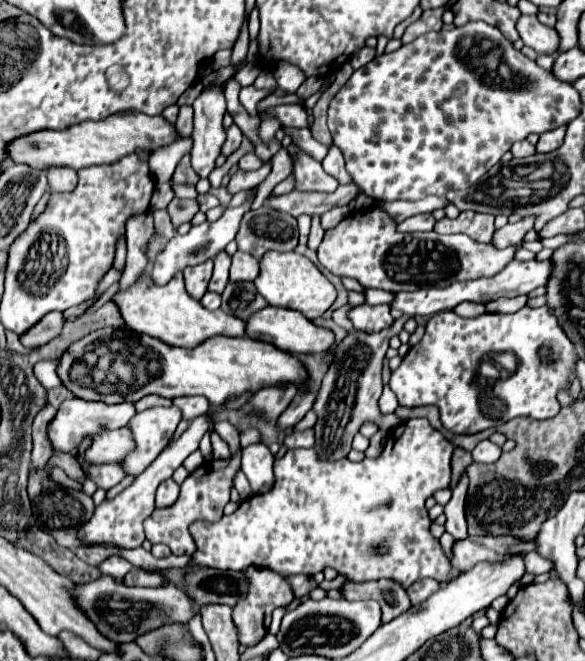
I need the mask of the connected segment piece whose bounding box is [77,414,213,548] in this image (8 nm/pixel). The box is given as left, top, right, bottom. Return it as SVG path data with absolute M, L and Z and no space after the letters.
M203 414L203 416L197 416L195 420L191 420L189 428L173 442L169 444L155 460L153 464L143 472L139 474L131 486L127 486L121 494L117 494L115 498L111 500L103 500L89 522L85 522L79 530L77 530L77 538L87 544L87 546L93 546L93 544L115 544L115 546L121 546L121 548L139 548L145 540L145 532L143 532L143 520L155 510L155 490L157 486L171 478L171 474L183 464L183 460L195 452L199 448L199 440L203 438L203 434L209 430L209 424L211 424L211 414Z

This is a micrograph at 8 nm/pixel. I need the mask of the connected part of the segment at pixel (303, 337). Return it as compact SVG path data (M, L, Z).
M267 306L267 308L251 314L251 318L247 320L247 326L245 326L245 334L253 340L269 342L269 344L273 344L275 348L279 348L283 352L301 352L301 354L323 352L323 350L331 348L331 344L335 340L331 330L315 326L301 312L287 310L287 308L275 308L275 306Z

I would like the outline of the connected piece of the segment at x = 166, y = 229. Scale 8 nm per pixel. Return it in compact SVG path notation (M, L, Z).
M166 209L152 210L155 233L170 240L177 232L171 222L170 216Z

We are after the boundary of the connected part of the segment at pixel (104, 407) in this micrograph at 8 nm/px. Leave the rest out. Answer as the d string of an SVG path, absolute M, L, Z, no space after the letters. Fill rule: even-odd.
M71 398L65 400L57 412L57 416L53 418L53 422L49 424L49 440L55 446L55 452L71 452L73 446L77 446L77 442L81 442L81 438L85 438L87 434L97 434L99 430L117 430L127 426L127 422L137 414L135 410L135 402L119 402L119 404L105 404L105 402L87 402L81 398Z

